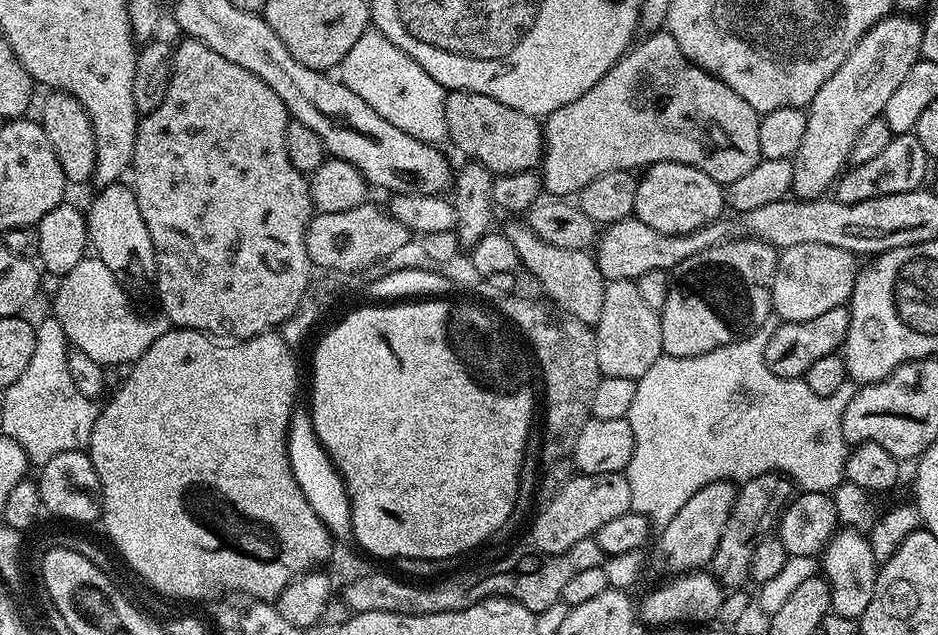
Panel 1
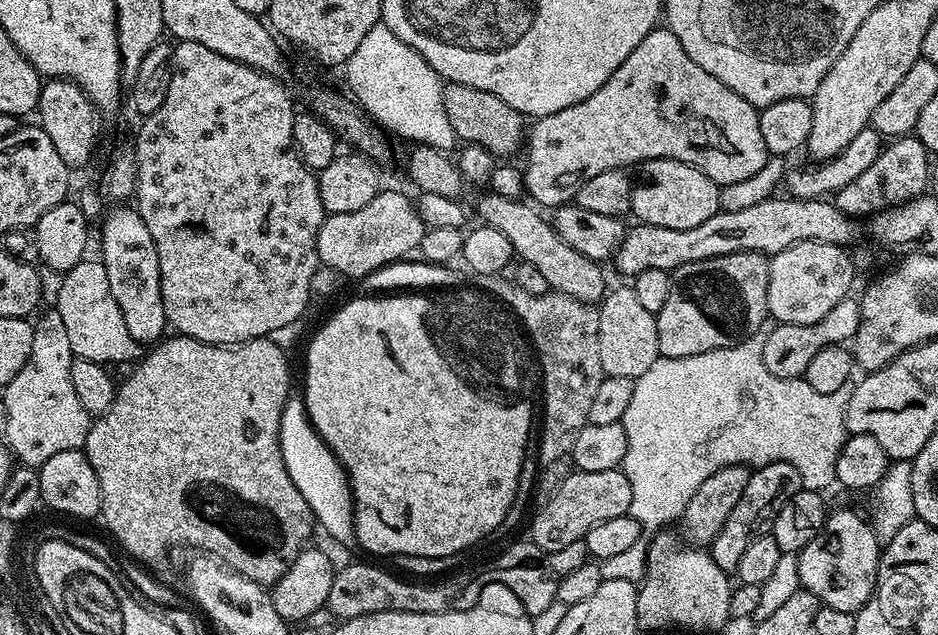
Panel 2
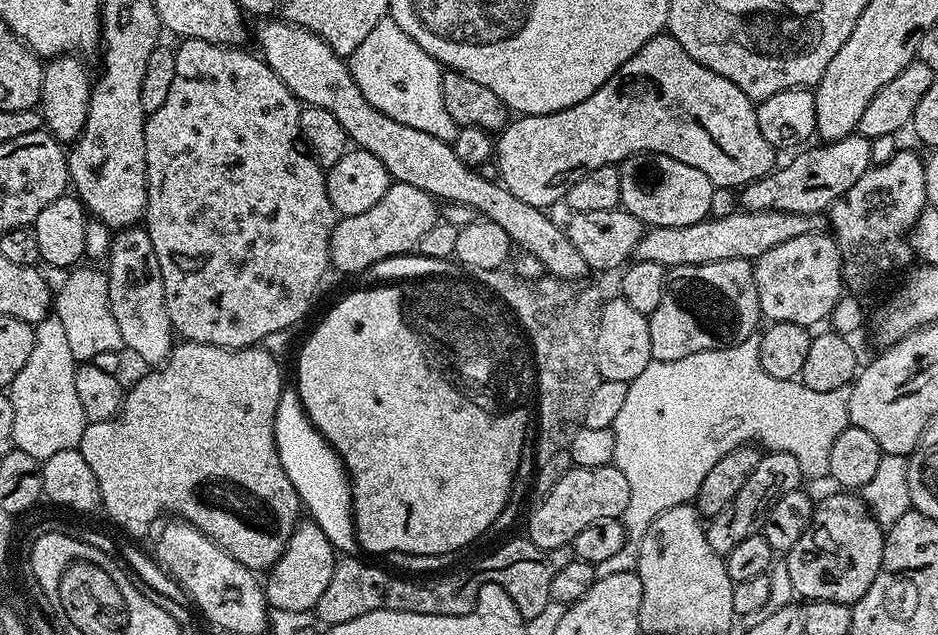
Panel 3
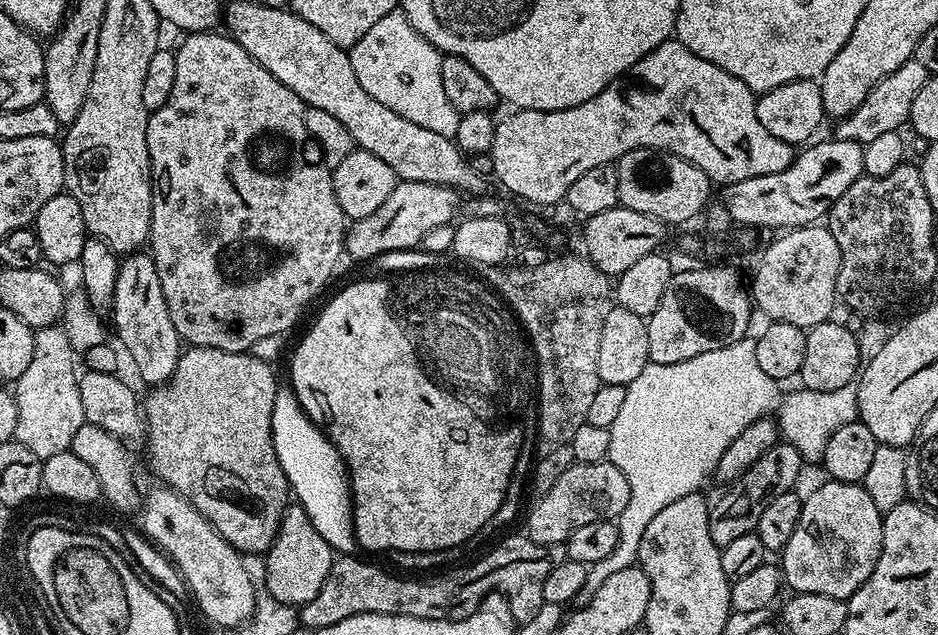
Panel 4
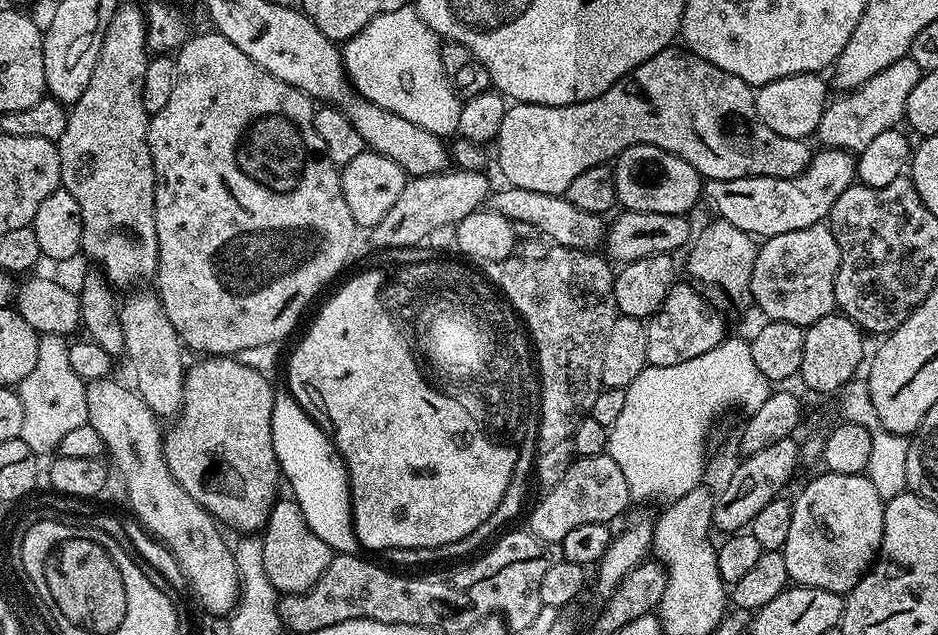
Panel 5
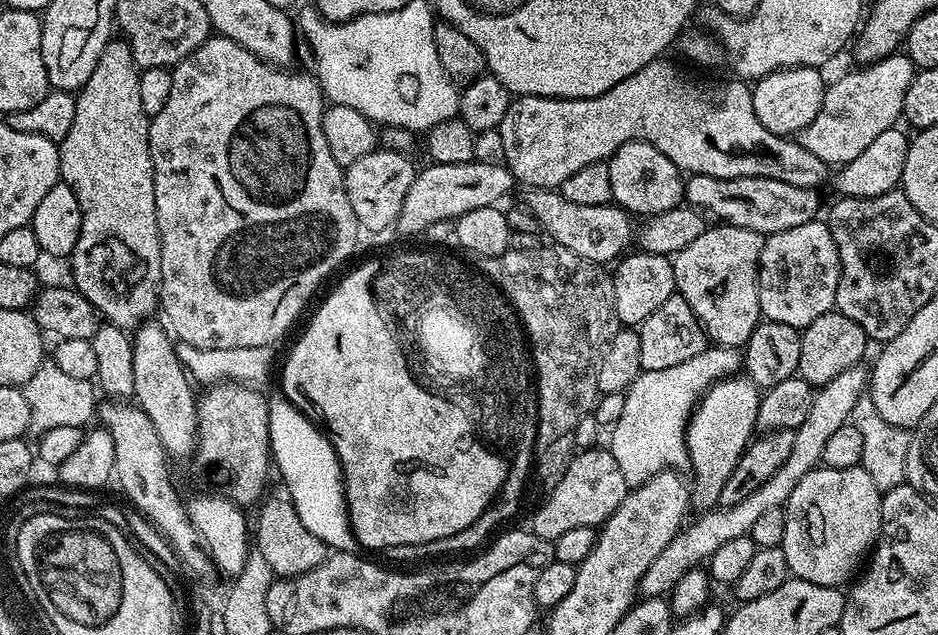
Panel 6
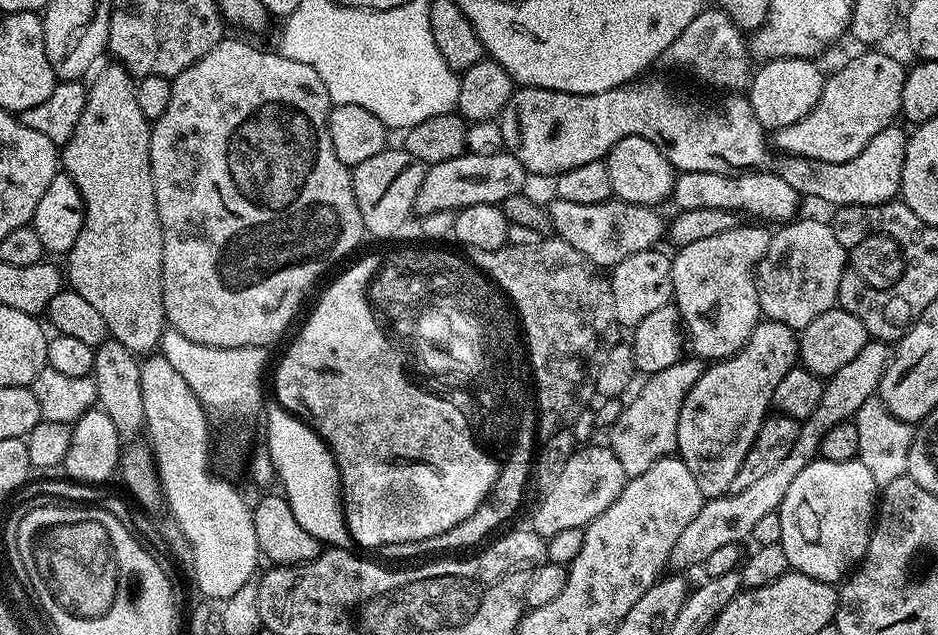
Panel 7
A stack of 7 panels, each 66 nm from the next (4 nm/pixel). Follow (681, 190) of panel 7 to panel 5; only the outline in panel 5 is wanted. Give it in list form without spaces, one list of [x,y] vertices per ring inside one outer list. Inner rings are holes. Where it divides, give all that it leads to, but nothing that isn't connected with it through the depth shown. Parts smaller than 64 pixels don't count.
[[[821,147],[813,155],[808,169],[794,178],[747,176],[733,180],[704,180],[702,196],[721,220],[738,226],[753,238],[790,234],[790,230],[806,230],[806,226],[827,221],[828,212],[838,202],[838,194],[857,179],[858,160],[841,148]]]

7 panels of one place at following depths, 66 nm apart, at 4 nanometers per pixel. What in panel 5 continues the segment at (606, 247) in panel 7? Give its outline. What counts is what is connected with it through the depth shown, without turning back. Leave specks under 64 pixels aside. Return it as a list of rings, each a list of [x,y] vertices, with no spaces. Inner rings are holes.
[[[503,186],[489,191],[484,199],[483,207],[492,212],[502,214],[507,220],[526,222],[534,226],[534,230],[541,237],[549,236],[553,245],[561,248],[577,248],[583,252],[591,252],[603,245],[606,235],[606,220],[598,214],[586,214],[586,210],[578,210],[578,206],[570,206],[570,202],[563,196],[554,194],[537,194],[534,190],[522,190],[511,186]]]

